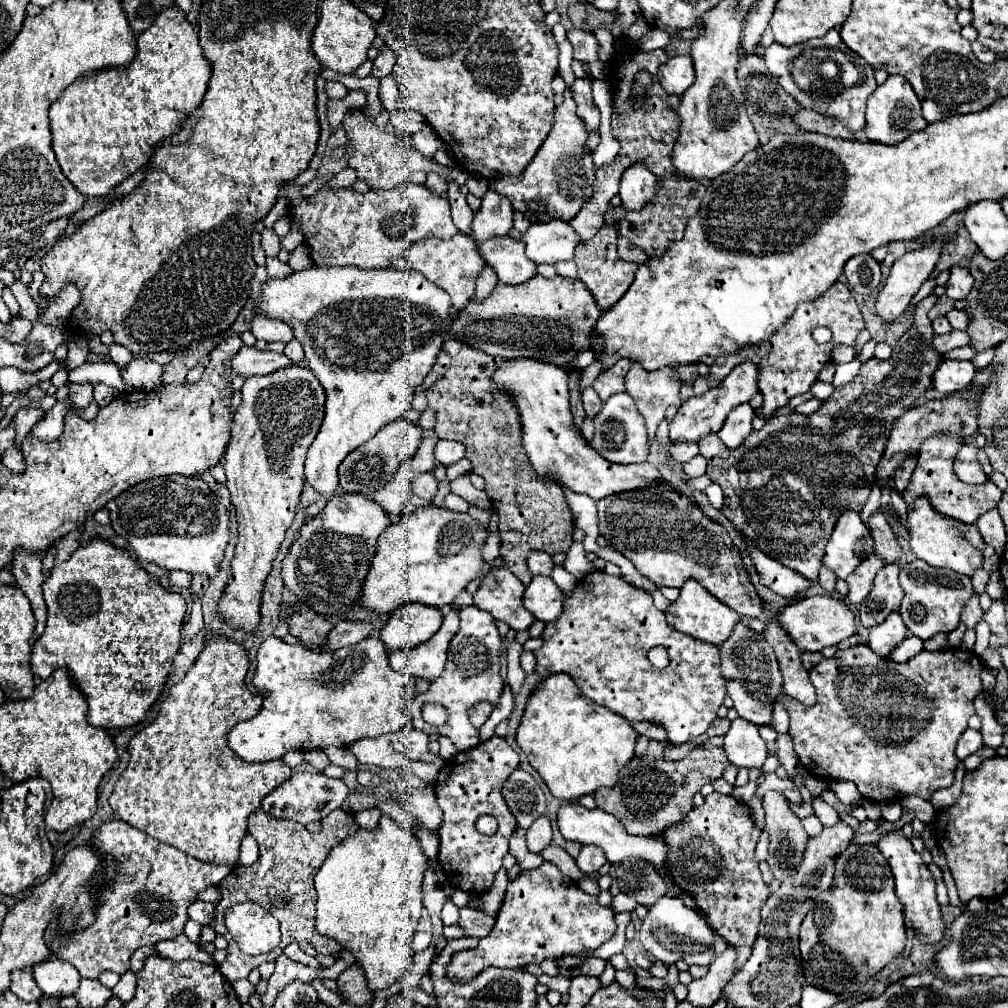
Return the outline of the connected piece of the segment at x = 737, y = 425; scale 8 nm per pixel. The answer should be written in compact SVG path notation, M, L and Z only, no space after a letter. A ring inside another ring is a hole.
M741 404L739 408L735 408L735 410L727 416L723 428L721 428L719 434L717 434L727 448L733 450L733 448L739 448L739 446L743 444L743 440L745 440L745 438L749 436L749 432L753 430L753 428L751 428L753 416L755 416L755 412L753 412L753 408L751 408L749 404Z

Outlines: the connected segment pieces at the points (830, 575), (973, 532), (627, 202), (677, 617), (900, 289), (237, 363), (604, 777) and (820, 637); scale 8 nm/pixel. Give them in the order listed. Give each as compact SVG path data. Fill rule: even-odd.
M823 566L823 568L821 568L821 572L819 572L819 580L817 580L817 582L821 584L821 588L823 588L823 590L827 590L827 592L833 592L833 590L835 590L837 576L835 576L835 572L831 572L831 568Z
M917 498L915 508L911 512L907 512L907 522L909 522L911 550L917 558L925 560L927 564L931 564L935 568L949 568L963 576L973 576L973 572L977 568L981 568L985 542L979 536L977 526L961 524L961 522L941 516L939 512L935 512L931 508L927 498Z
M635 164L627 168L627 172L621 178L621 190L619 190L623 208L631 212L655 200L657 194L655 186L657 186L657 178L643 164Z
M687 580L687 584L681 588L681 596L669 606L665 616L667 616L669 626L673 626L675 630L679 630L691 638L715 644L715 646L723 644L723 640L727 640L727 636L731 634L731 628L735 628L735 624L741 620L741 616L735 610L731 610L725 604L721 604L719 600L715 600L715 596L711 596L695 580Z
M929 246L927 250L913 250L897 258L887 278L887 284L883 286L875 302L877 314L883 320L893 322L907 310L911 298L917 294L921 284L931 276L939 260L939 254L941 248Z
M243 346L231 364L233 374L241 374L245 378L265 376L279 368L289 368L289 366L299 366L299 362L287 358L285 354L267 352L267 350L259 350L253 346Z
M567 674L547 676L527 700L515 740L559 800L577 800L601 786L613 786L621 768L635 754L637 734L627 720L587 700Z
M811 596L805 600L793 602L781 612L779 622L789 632L789 636L795 640L801 652L821 652L823 648L837 646L841 640L857 632L853 610L847 606L845 600L833 598L833 596Z

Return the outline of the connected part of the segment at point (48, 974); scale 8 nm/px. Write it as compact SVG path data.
M51 958L51 960L45 960L43 964L37 964L33 968L33 978L37 980L37 986L47 998L71 996L75 994L81 982L77 968L59 958Z

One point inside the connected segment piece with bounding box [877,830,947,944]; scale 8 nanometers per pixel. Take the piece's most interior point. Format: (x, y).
(915, 886)

